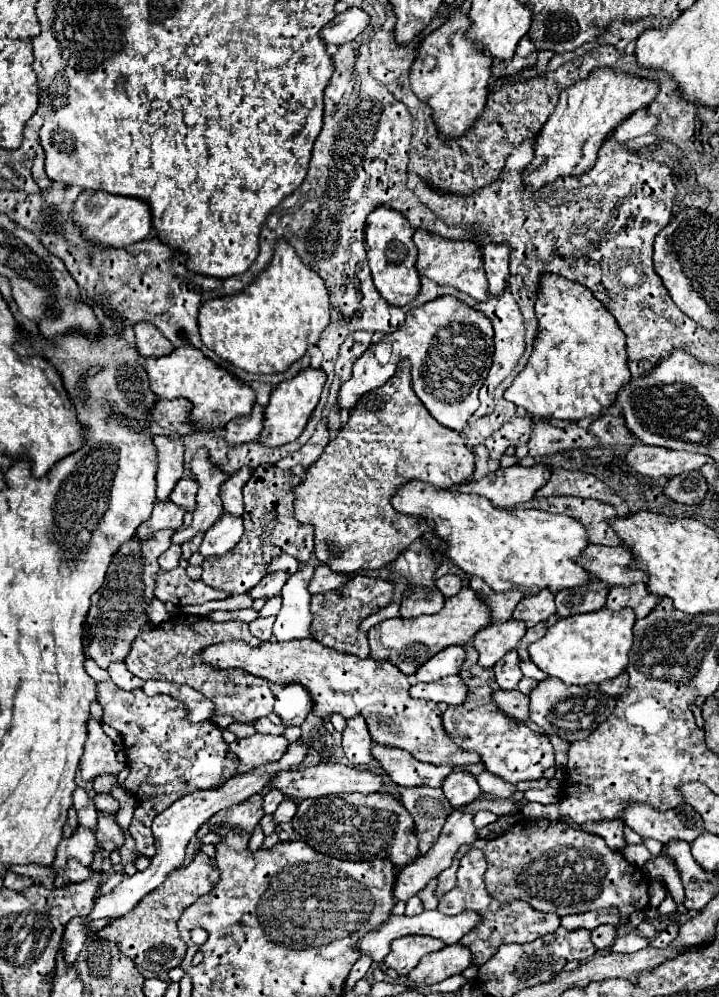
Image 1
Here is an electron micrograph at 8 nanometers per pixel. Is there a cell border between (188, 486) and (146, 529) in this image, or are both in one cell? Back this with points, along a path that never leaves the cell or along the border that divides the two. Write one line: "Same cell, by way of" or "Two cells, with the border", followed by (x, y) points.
Two cells, with the border (168, 500), (172, 501), (175, 505), (180, 505), (182, 508), (185, 508), (186, 511)

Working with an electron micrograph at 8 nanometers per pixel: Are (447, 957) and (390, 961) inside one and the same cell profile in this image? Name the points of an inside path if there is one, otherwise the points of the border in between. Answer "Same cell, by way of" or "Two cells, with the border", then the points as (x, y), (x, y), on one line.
Two cells, with the border (407, 976), (417, 966), (421, 957), (435, 951), (440, 951), (446, 946)

